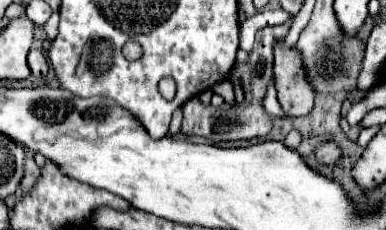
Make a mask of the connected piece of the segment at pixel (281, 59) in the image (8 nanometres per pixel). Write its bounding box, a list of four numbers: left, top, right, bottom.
[275,40,315,118]

